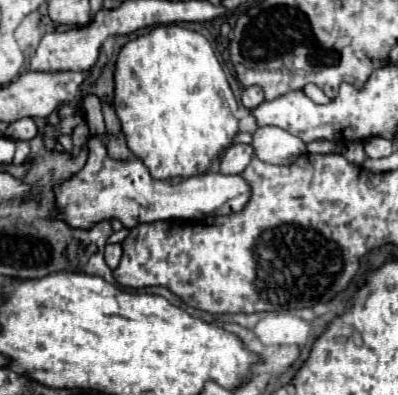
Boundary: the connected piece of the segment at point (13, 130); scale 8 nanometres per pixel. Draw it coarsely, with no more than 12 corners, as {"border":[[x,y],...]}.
{"border":[[29,117],[10,123],[4,131],[8,139],[30,140],[37,133]]}

